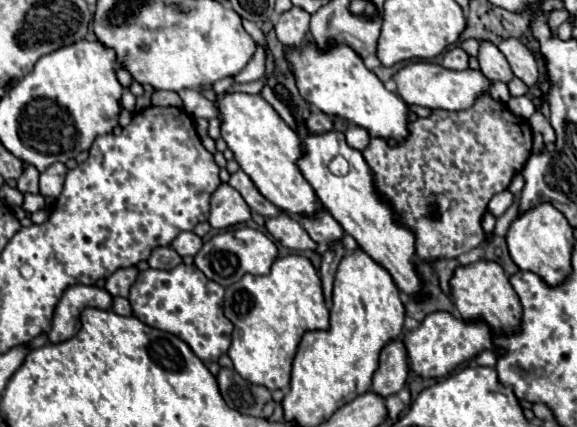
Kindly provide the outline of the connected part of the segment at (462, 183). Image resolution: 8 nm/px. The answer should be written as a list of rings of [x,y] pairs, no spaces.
[[[490,94],[462,112],[432,110],[428,118],[408,124],[408,140],[390,146],[388,140],[370,140],[362,150],[372,168],[376,192],[392,206],[400,222],[414,232],[420,260],[458,258],[484,242],[482,216],[488,200],[506,190],[532,152],[528,120],[512,114]]]

